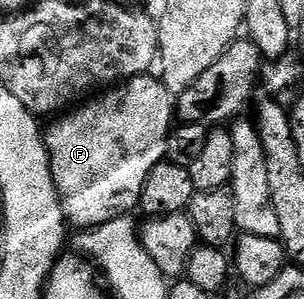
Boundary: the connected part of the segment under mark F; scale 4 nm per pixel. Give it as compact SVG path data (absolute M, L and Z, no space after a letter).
M154 75L133 77L130 81L107 88L90 100L82 103L87 105L79 104L59 116L55 120L59 121L44 133L52 179L56 183L62 213L66 217L67 226L74 228L75 225L78 231L95 229L117 217L133 214L133 209L139 208L148 171L152 171L152 167L165 158L166 140L176 117L176 105L171 93Z

